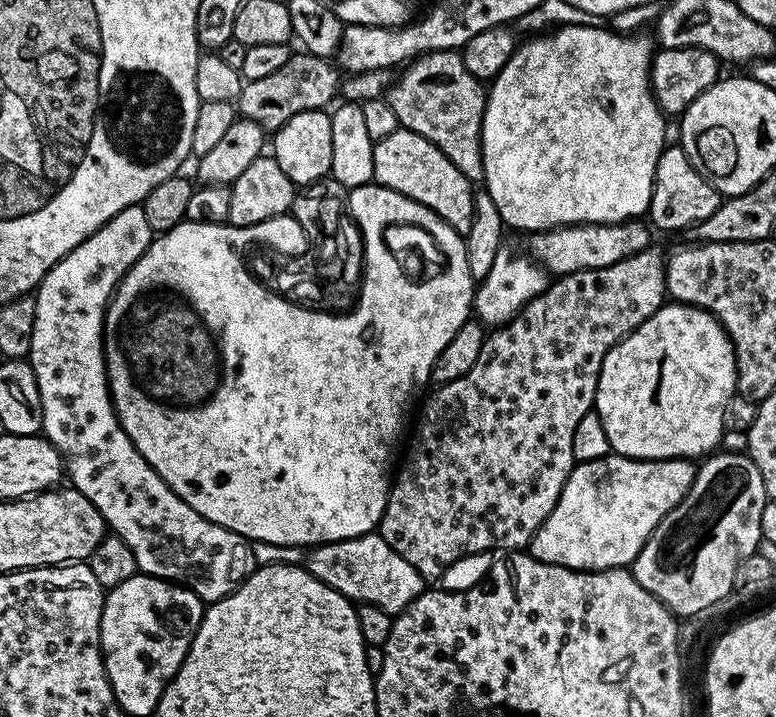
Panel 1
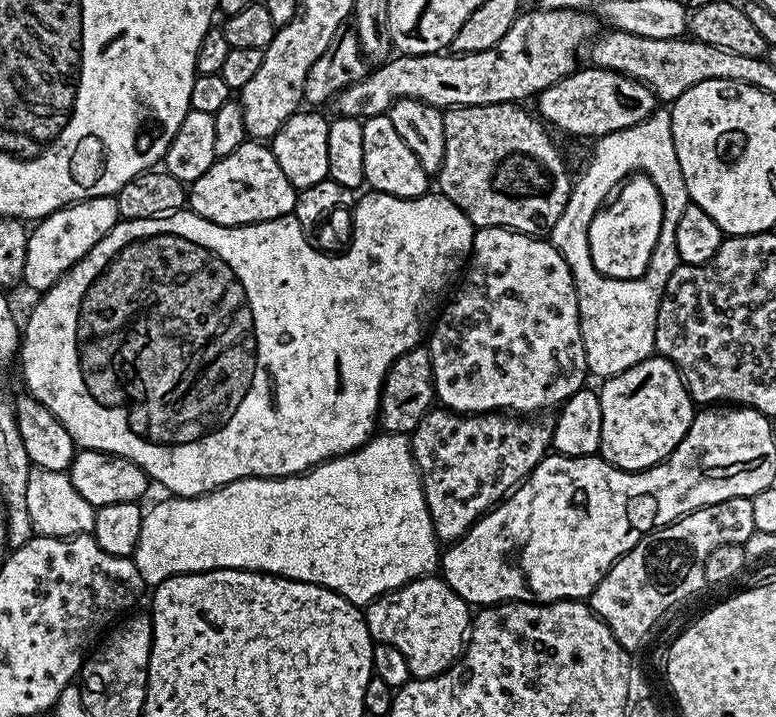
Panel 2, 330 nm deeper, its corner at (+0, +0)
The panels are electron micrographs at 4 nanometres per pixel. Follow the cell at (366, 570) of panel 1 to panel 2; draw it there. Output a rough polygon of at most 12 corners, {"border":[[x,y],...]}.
{"border":[[436,574],[384,593],[364,612],[373,641],[410,677],[460,659],[470,605]]}

